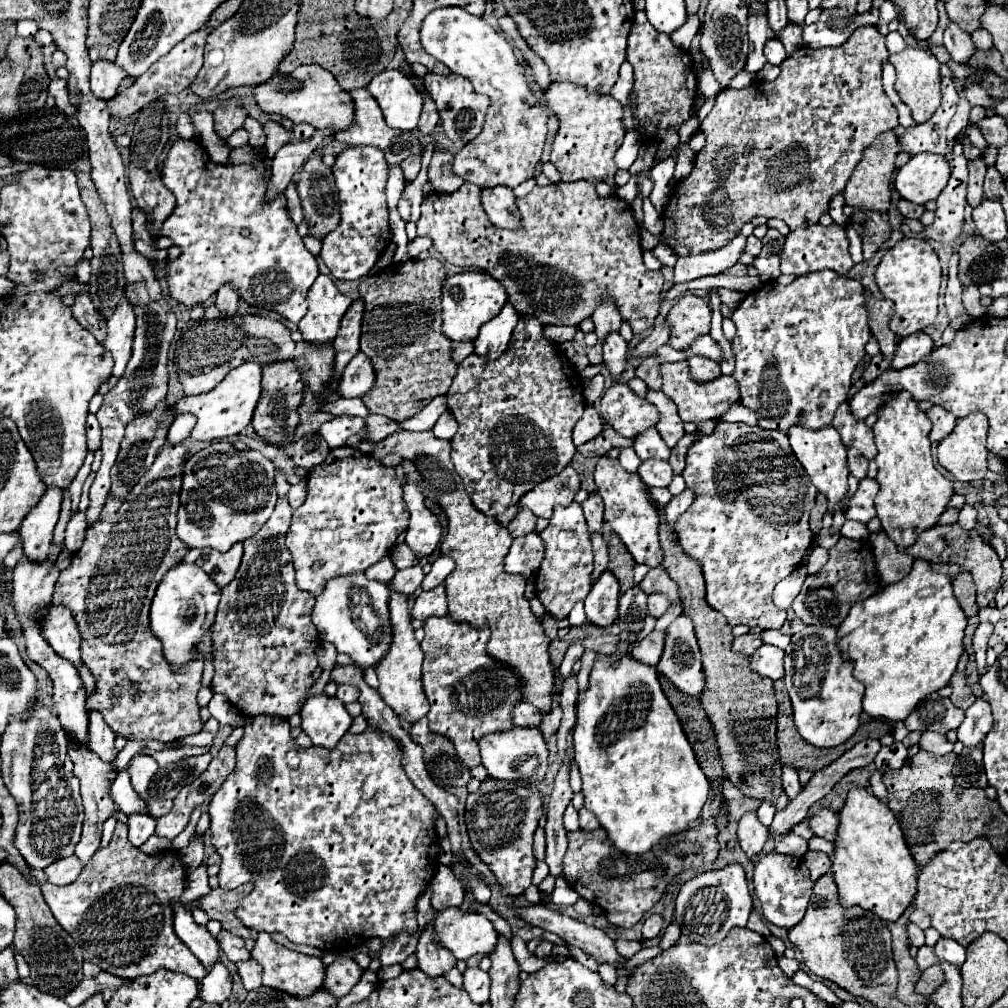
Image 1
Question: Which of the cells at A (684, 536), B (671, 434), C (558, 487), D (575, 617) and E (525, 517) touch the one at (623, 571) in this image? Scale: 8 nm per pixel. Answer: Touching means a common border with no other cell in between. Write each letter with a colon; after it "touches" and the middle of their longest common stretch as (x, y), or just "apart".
A: apart
B: apart
C: apart
D: apart
E: apart

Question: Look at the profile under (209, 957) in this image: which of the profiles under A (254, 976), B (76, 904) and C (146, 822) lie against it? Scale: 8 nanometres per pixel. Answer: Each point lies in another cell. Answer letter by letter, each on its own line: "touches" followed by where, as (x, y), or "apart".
A: apart
B: touches (181, 939)
C: apart

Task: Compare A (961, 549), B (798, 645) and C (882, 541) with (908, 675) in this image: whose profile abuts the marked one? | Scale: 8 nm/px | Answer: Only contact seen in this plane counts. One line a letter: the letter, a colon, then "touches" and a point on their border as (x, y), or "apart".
A: touches (922, 559)
B: touches (852, 668)
C: touches (902, 577)

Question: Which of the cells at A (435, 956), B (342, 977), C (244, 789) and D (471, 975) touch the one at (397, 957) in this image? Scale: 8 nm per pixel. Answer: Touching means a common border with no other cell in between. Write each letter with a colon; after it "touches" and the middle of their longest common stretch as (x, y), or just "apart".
A: touches (416, 942)
B: apart
C: touches (400, 935)
D: apart

